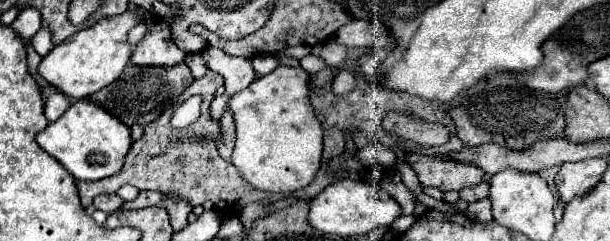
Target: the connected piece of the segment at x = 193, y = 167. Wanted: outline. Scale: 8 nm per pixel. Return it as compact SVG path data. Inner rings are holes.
M207 71L205 77L195 79L179 97L181 101L193 97L193 95L201 95L203 103L201 103L201 117L177 131L169 125L171 113L173 109L167 109L161 117L157 117L155 121L145 125L145 133L139 141L133 143L133 147L129 149L123 169L117 175L111 175L107 179L101 181L79 181L77 183L77 191L79 191L79 199L83 207L89 207L93 203L93 197L103 195L103 193L115 193L121 185L133 185L137 189L149 189L149 191L159 191L165 195L177 195L179 199L185 199L191 207L201 205L203 201L211 201L215 205L215 209L233 215L233 211L241 211L249 201L261 201L267 195L261 195L261 191L255 189L247 189L247 181L241 179L239 171L223 161L217 153L217 139L219 139L219 125L211 121L209 117L209 103L213 101L213 93L215 89L223 83L223 77L217 75L215 71Z

